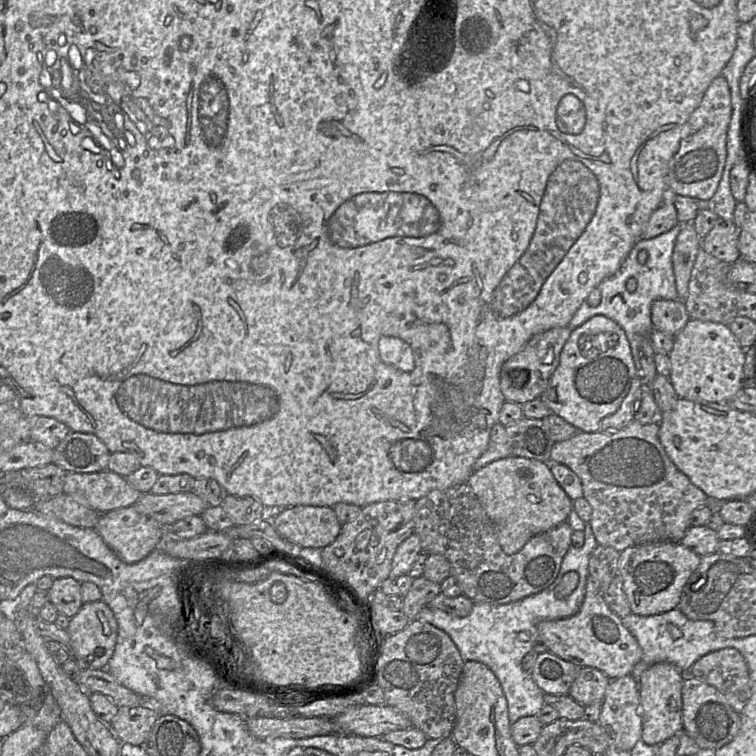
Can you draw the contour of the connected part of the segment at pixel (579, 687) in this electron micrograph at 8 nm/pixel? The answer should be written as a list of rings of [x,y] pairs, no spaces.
[[[581,667],[571,685],[568,696],[586,707],[602,702],[610,679],[593,667]]]

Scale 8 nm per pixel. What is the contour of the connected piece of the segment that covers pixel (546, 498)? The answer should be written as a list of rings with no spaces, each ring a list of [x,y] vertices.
[[[509,456],[495,460],[474,472],[467,484],[482,504],[488,518],[494,524],[502,550],[512,555],[519,552],[535,535],[549,531],[566,522],[572,511],[572,500],[554,478],[549,463],[536,459]]]

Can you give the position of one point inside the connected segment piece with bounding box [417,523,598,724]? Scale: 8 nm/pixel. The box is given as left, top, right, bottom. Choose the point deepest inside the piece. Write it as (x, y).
(498, 635)

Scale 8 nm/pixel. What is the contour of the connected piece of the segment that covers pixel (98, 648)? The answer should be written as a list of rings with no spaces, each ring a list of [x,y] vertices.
[[[103,600],[84,603],[70,619],[66,630],[70,636],[70,657],[74,658],[82,668],[105,669],[107,667],[115,650],[118,623],[114,613]]]

